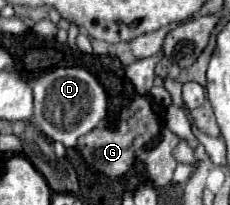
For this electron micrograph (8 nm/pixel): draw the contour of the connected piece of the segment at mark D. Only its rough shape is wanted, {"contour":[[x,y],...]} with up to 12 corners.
{"contour":[[80,67],[32,83],[36,127],[64,147],[106,117]]}

